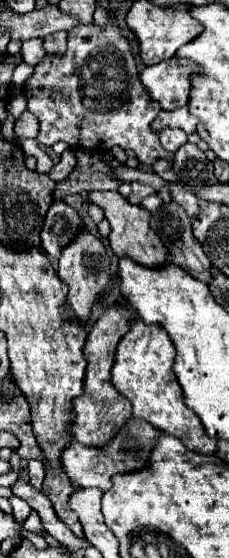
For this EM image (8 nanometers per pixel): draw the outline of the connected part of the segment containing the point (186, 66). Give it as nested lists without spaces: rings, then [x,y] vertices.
[[[161,61],[153,67],[147,67],[141,73],[141,83],[163,109],[179,109],[189,101],[189,75],[197,71],[195,63],[189,61]]]

